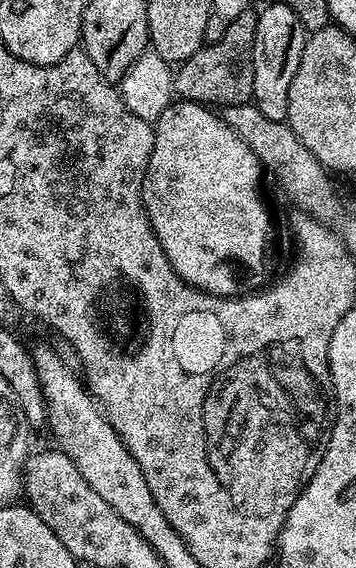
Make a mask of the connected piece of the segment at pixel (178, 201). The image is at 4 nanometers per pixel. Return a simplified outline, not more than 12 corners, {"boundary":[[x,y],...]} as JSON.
{"boundary":[[214,109],[153,123],[143,207],[206,294],[260,285],[258,156]]}

